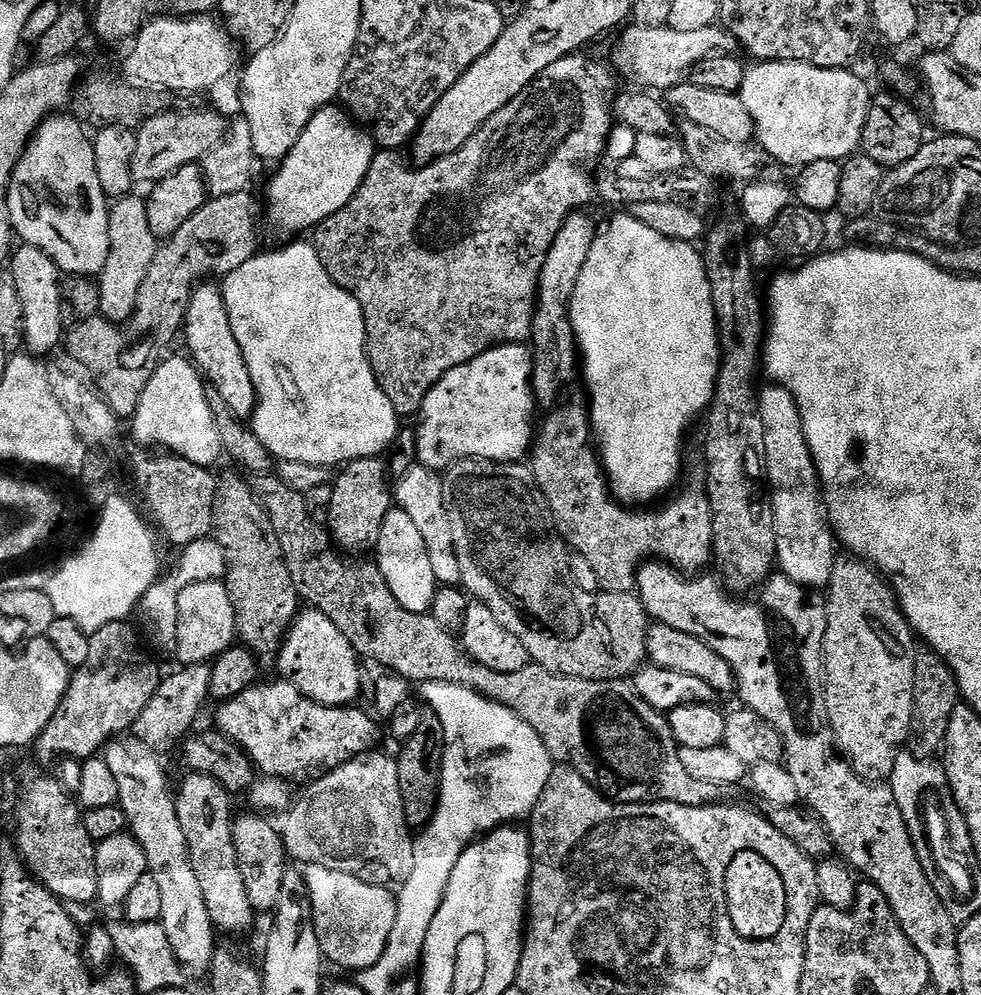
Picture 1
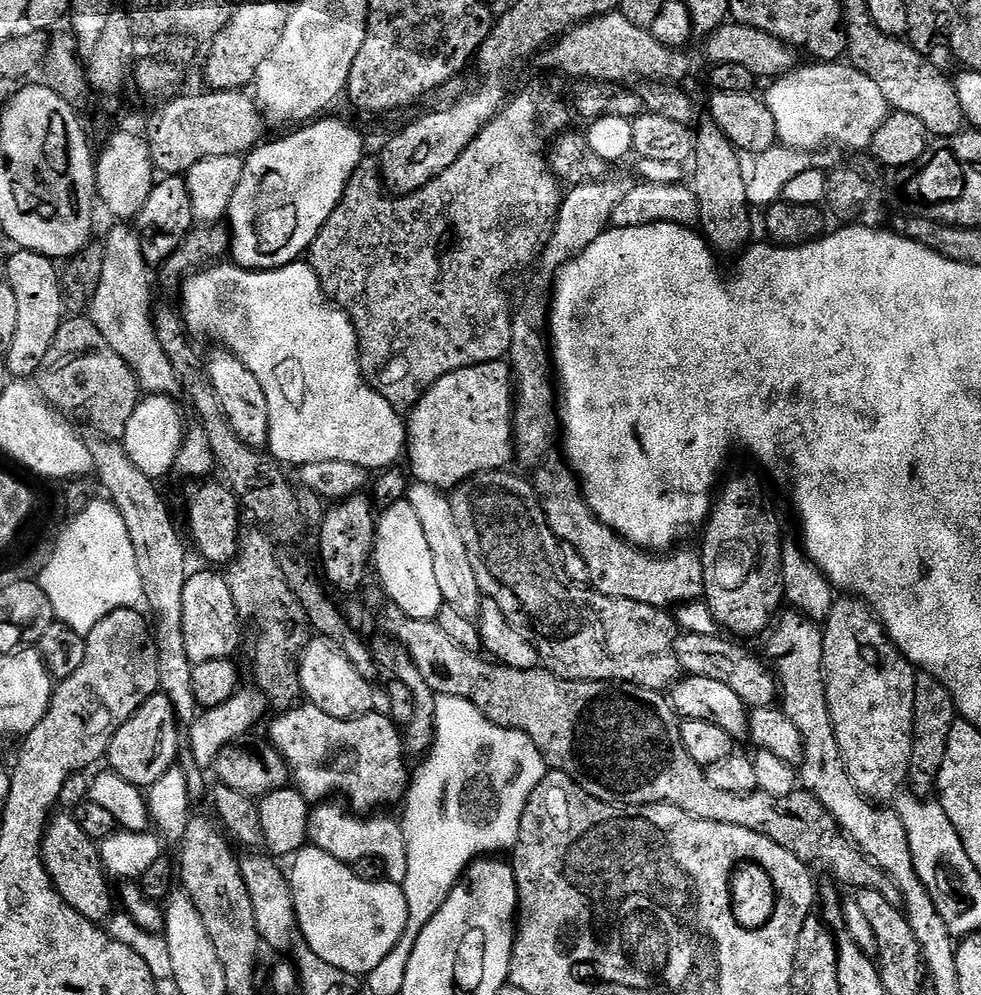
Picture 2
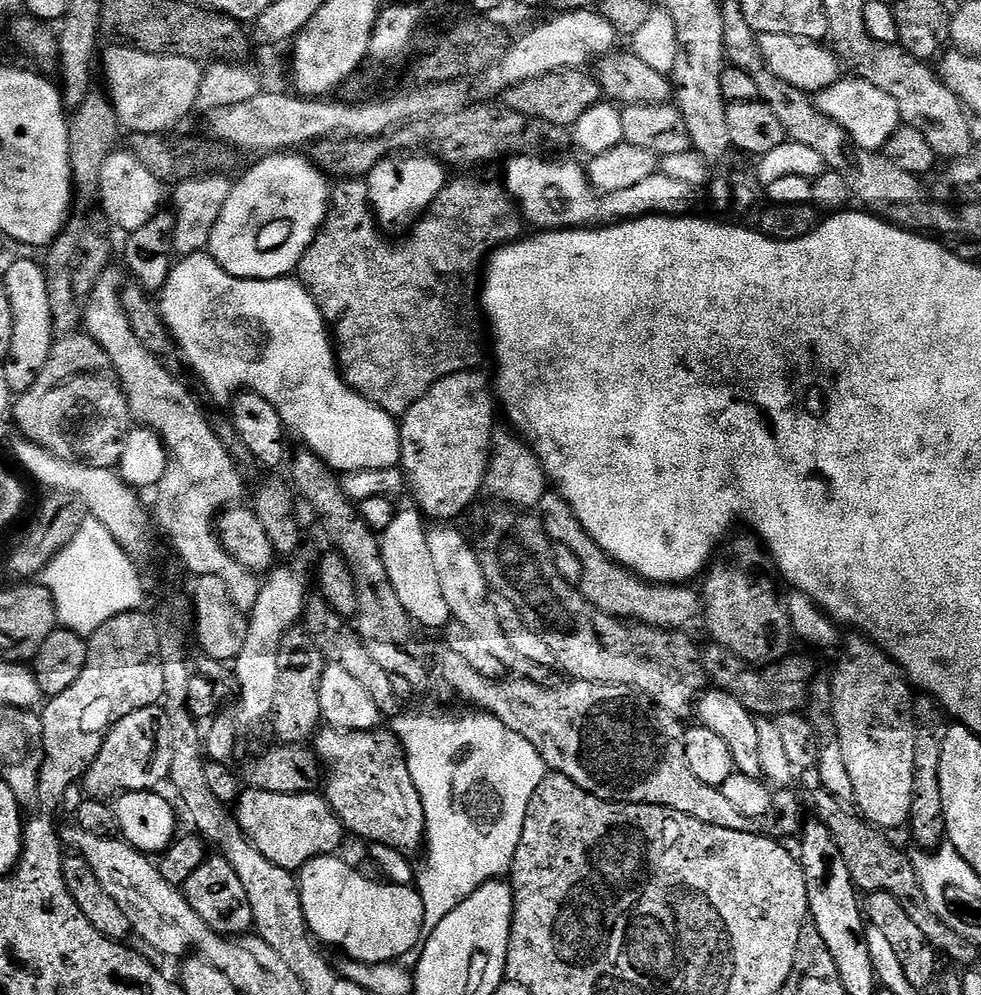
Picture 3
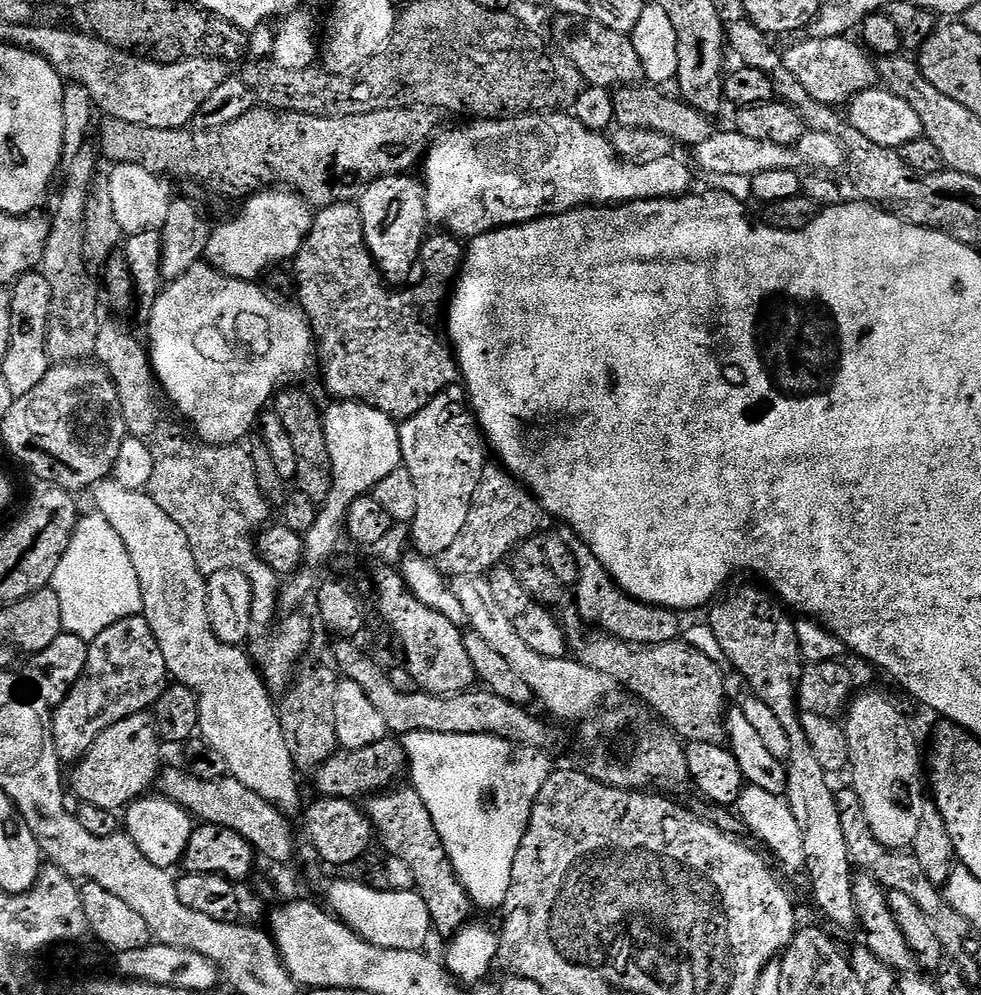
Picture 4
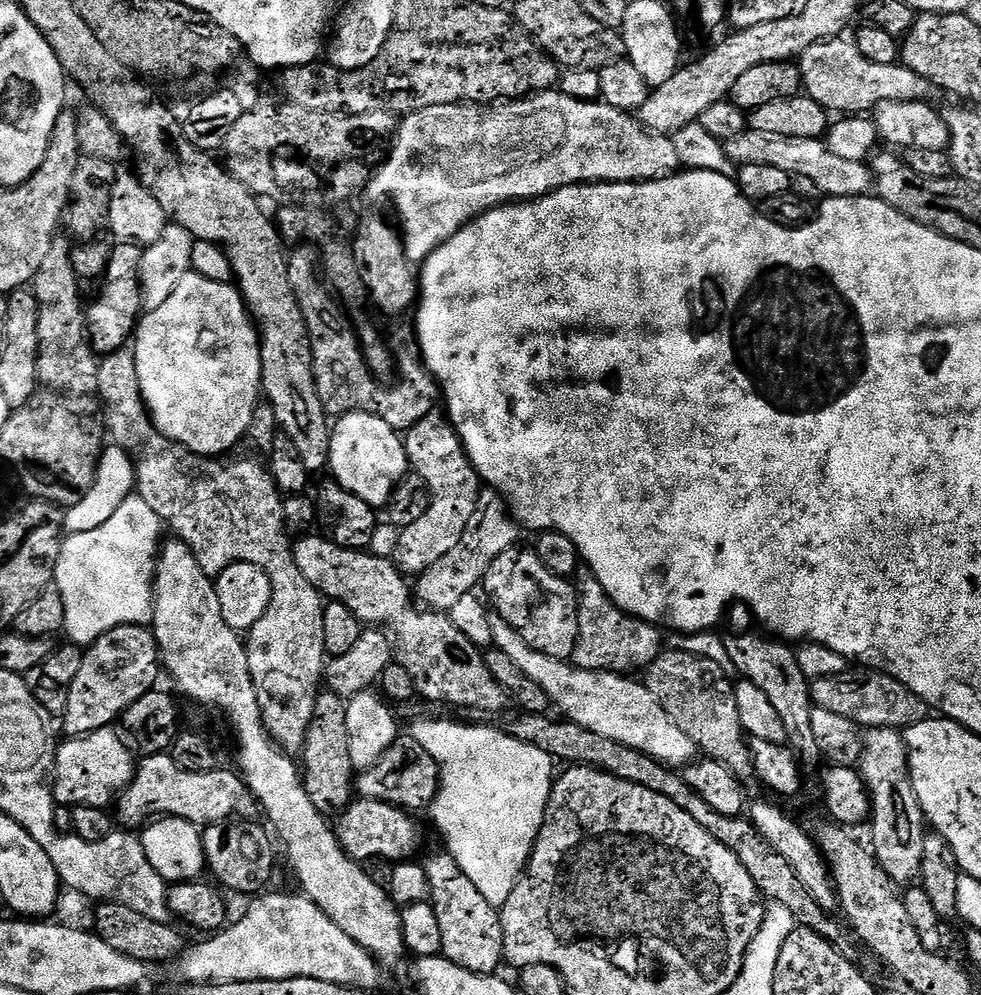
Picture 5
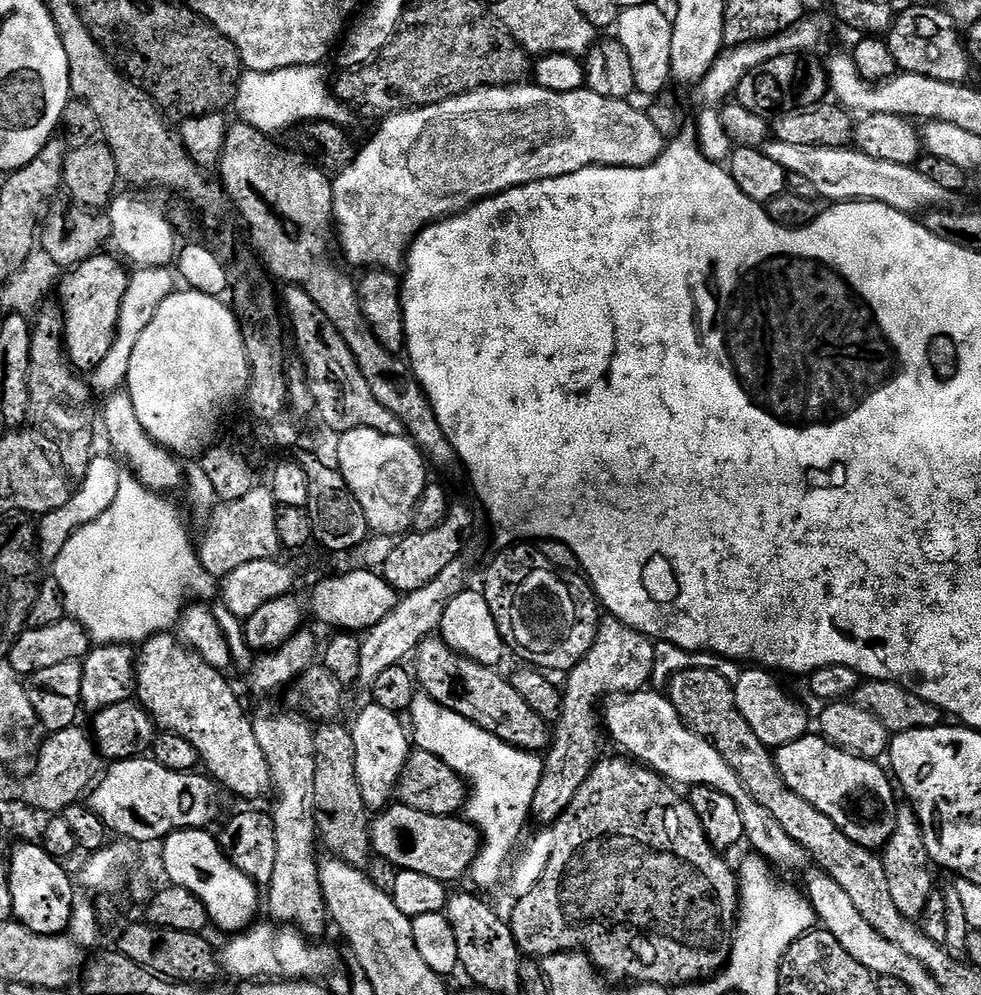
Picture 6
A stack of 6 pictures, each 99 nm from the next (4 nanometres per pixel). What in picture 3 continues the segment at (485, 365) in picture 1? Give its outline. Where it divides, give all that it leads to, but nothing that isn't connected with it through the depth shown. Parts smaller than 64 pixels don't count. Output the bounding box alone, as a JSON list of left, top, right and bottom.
[398,370,498,522]

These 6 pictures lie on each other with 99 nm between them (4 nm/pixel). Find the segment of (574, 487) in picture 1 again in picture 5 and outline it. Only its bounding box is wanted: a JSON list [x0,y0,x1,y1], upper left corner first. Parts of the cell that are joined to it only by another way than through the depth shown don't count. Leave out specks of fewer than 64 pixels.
[570,574,665,674]

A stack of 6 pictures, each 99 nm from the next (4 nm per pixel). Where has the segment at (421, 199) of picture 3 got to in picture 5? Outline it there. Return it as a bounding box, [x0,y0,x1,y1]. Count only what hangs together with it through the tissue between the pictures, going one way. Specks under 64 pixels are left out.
[351,216,420,316]

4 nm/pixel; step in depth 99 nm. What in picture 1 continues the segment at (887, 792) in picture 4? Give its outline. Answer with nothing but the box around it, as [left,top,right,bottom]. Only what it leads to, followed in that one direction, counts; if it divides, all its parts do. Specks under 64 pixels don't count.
[822,558,916,782]

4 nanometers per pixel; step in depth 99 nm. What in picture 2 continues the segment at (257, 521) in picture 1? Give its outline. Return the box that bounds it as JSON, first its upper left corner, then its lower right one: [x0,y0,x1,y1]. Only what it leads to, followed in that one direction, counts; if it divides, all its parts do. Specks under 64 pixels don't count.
[226,527,314,710]

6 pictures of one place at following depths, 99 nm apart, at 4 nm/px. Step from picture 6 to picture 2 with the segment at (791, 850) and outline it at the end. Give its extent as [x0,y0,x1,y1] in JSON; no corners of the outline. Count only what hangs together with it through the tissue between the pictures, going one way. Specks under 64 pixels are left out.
[406,483,482,620]

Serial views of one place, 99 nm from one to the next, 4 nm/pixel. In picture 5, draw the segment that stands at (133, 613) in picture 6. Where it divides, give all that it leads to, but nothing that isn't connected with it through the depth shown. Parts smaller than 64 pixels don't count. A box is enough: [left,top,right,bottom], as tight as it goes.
[54,494,162,646]

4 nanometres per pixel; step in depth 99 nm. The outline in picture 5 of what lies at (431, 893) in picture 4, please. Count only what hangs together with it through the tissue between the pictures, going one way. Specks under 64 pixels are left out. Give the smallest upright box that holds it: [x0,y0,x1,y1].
[423,850,505,976]

